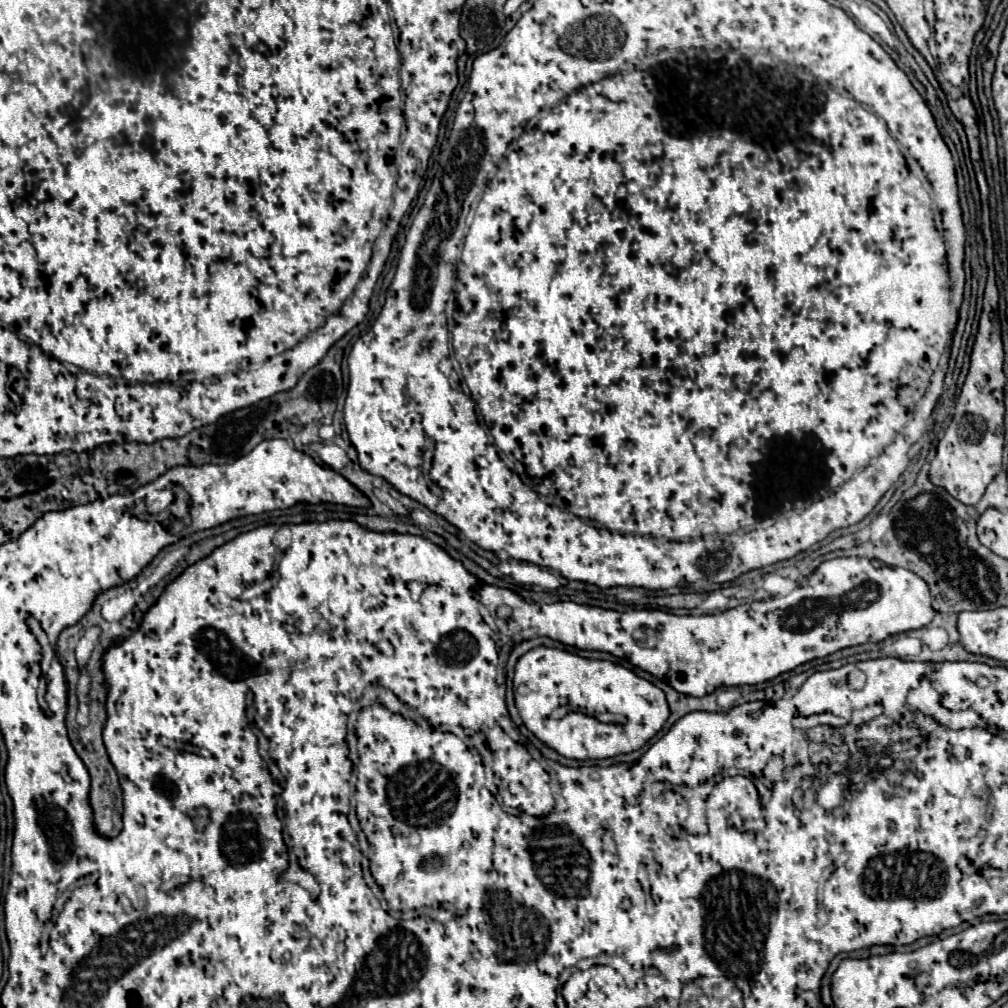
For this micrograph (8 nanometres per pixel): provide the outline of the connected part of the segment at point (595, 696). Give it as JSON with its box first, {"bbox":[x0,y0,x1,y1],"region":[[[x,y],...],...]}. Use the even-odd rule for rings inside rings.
{"bbox":[514,646,670,760],"region":[[[546,646],[526,652],[516,662],[514,698],[526,728],[546,746],[574,760],[610,758],[610,748],[644,746],[670,715],[664,692],[632,670]],[[596,712],[624,714],[626,724],[604,724],[592,716]]]}

